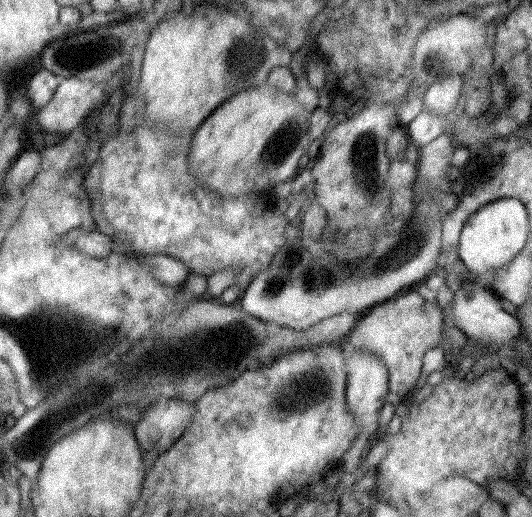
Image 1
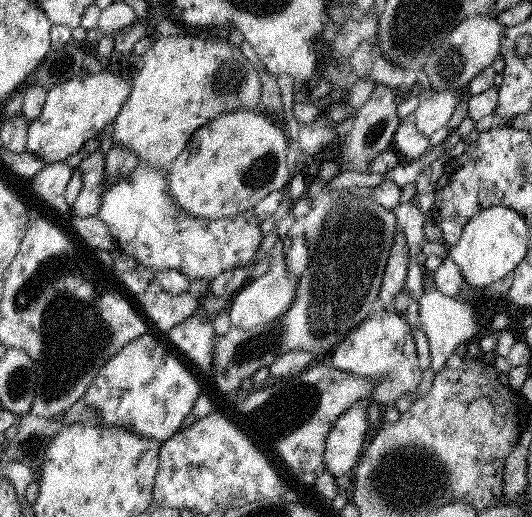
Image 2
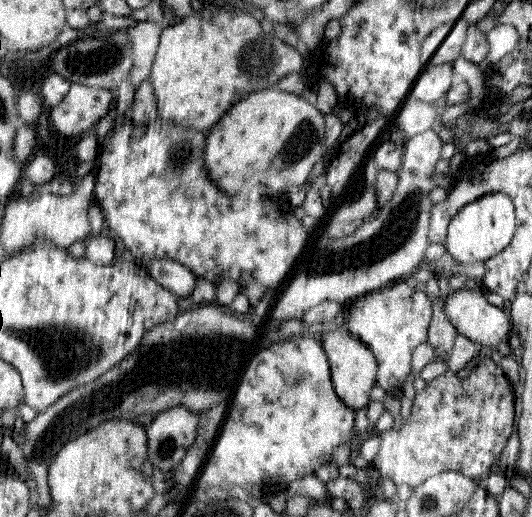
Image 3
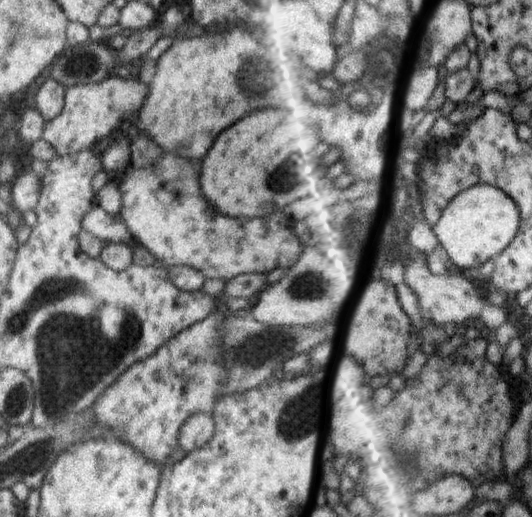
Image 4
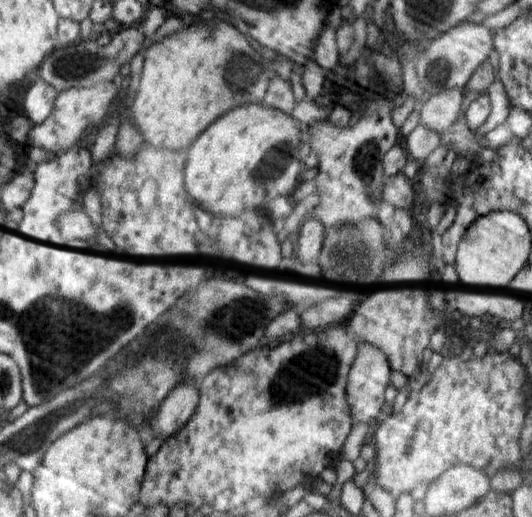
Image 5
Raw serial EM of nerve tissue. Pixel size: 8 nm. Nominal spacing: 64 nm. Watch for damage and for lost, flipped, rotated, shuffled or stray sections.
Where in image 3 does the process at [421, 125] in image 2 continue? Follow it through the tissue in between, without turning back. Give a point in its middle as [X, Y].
[430, 89]

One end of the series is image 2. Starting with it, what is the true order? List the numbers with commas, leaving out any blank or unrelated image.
2, 4, 5, 1, 3

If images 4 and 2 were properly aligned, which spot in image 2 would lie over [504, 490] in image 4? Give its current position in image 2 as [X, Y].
[507, 508]

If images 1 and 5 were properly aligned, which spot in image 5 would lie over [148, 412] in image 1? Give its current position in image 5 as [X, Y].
[149, 401]

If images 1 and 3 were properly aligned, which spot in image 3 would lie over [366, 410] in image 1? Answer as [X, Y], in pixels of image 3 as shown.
[355, 404]

